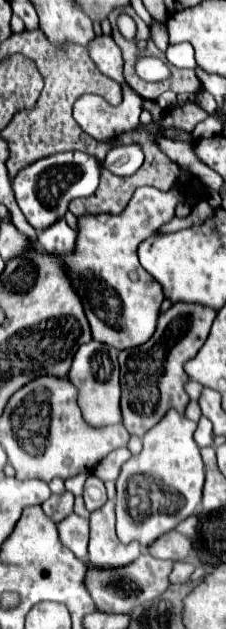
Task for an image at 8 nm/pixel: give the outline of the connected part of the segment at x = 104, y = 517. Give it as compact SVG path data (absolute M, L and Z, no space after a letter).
M107 501L91 513L91 539L87 565L91 569L119 569L135 561L143 549L139 543L123 545L115 535L115 503Z

